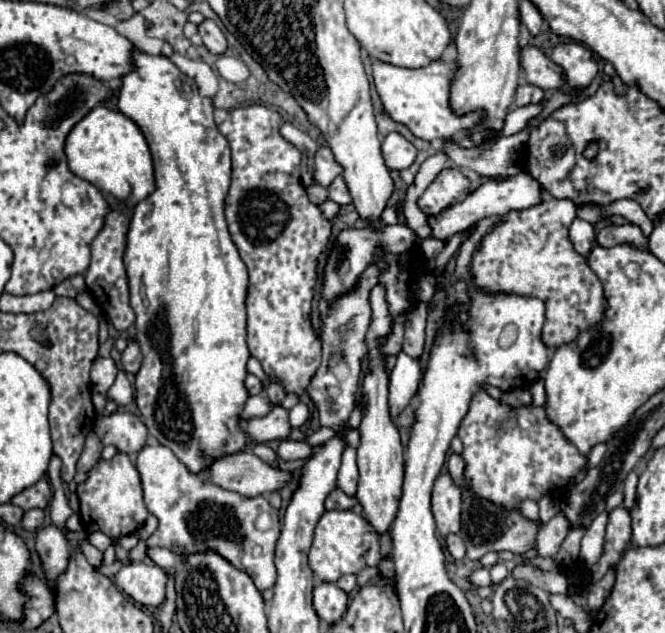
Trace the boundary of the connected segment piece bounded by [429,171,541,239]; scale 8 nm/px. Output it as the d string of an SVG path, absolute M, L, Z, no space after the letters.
M517 173L513 177L507 179L491 179L487 183L483 183L475 193L471 193L469 197L465 197L465 201L451 205L447 209L443 209L441 213L437 213L435 217L429 219L429 227L431 227L431 237L435 239L447 239L453 237L459 231L467 231L473 223L481 221L483 217L501 217L501 213L507 213L509 209L525 209L529 205L537 205L537 201L541 201L541 187L537 185L537 181L533 181L533 177L529 177L529 173Z

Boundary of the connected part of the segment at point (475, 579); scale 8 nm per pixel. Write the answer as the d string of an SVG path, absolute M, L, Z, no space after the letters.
M483 567L483 569L477 569L471 577L469 577L471 583L475 583L477 587L485 587L485 585L491 585L491 575L489 575L489 567Z

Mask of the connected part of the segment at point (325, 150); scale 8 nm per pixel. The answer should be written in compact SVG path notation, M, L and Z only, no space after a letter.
M321 147L315 153L315 183L329 187L337 175L343 173L343 167L335 161L329 147Z

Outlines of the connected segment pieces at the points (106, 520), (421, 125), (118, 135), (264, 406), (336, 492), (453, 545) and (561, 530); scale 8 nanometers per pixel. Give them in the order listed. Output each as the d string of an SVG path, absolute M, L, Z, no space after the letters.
M117 453L113 459L99 459L89 471L87 479L77 487L81 505L81 519L89 533L101 531L107 537L121 537L135 533L147 519L149 511L143 503L141 477L127 453Z
M375 61L373 63L373 83L381 97L385 113L397 121L403 123L411 133L425 141L435 139L449 139L459 131L469 131L477 121L479 113L457 117L449 107L449 85L451 75L455 71L455 63L447 61L431 61L427 67L421 69L403 69L395 67L391 63Z
M107 107L91 109L67 135L65 155L69 169L93 183L97 189L115 195L127 205L137 205L153 193L153 161L141 129L123 113Z
M259 393L255 397L249 397L245 409L243 409L243 419L247 421L249 417L263 417L265 413L269 413L271 409L271 401L267 397L267 393Z
M333 489L327 499L325 499L325 509L331 511L331 509L353 509L357 505L357 499L343 493L341 489Z
M447 535L447 549L453 555L453 559L465 557L465 541L459 535Z
M557 513L549 523L539 525L537 533L537 551L539 557L555 557L569 529L569 521L563 513Z

